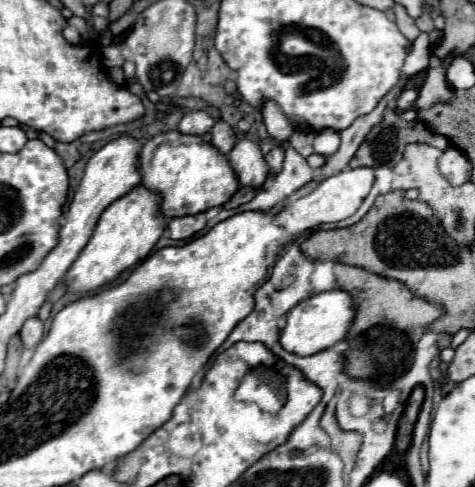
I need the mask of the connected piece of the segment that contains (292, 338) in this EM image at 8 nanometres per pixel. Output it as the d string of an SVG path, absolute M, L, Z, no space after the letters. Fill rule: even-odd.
M332 289L318 293L314 297L308 297L306 301L298 303L286 317L286 327L282 329L280 343L286 351L296 355L314 355L320 353L348 337L348 331L356 317L356 301L354 295L344 289Z

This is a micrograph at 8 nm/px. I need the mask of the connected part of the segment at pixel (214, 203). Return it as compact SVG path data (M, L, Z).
M180 131L158 133L142 145L140 173L142 185L162 195L162 213L168 219L222 207L240 189L238 175L224 153L212 143L204 143L202 137L184 135Z

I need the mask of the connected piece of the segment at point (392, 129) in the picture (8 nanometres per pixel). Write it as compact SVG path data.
M386 109L384 111L384 119L372 127L372 131L368 133L366 141L360 145L360 149L356 151L354 159L350 161L350 167L394 167L400 159L402 159L402 153L404 153L404 147L408 143L428 143L432 147L438 147L438 149L448 149L450 143L446 137L434 133L432 129L428 129L428 125L424 121L412 121L412 123L406 123L404 119L400 119L400 115L394 111L394 109Z

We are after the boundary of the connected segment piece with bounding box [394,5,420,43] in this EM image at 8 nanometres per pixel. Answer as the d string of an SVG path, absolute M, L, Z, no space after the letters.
M400 5L394 7L394 15L396 15L396 25L398 25L398 29L402 31L402 35L408 39L408 43L414 43L414 39L420 35L420 31L418 31L414 19L408 17L408 13L406 13Z

